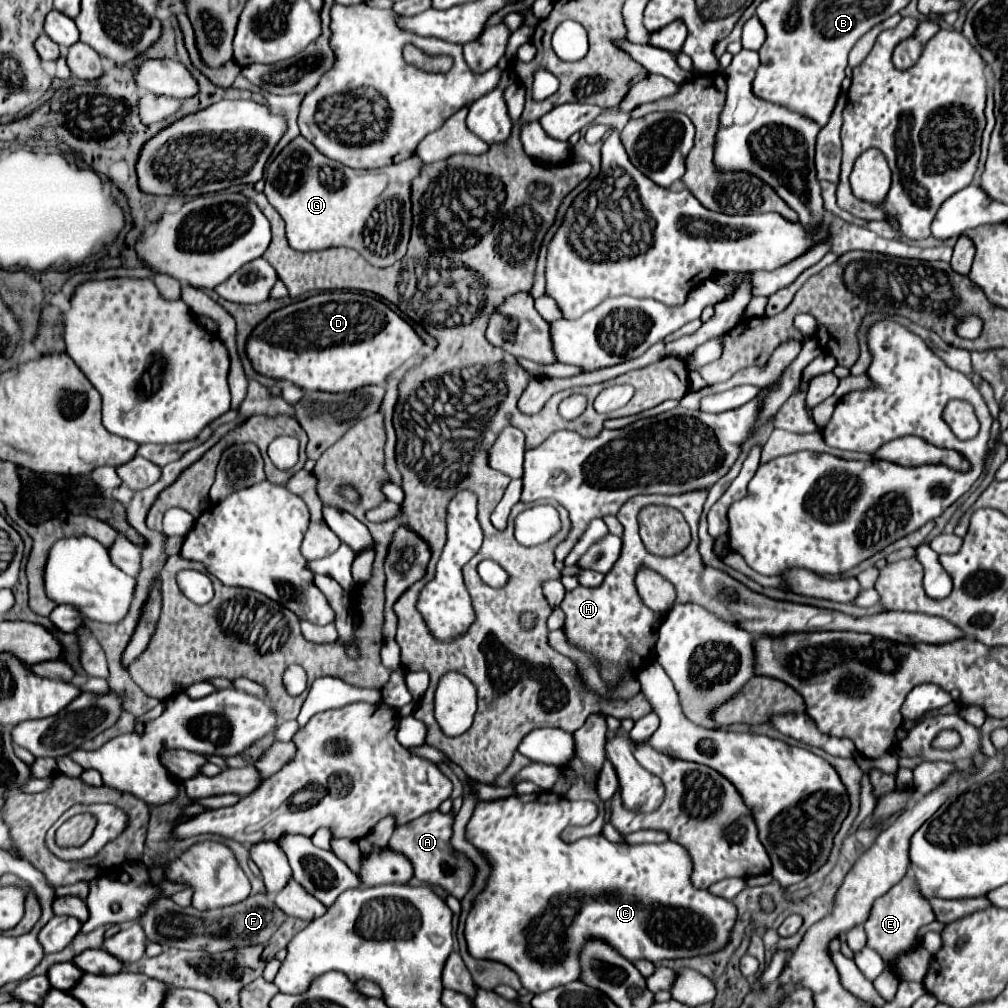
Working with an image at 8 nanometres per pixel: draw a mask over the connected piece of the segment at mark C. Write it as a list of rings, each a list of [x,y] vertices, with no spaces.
[[[535,792],[535,794],[515,794],[503,800],[493,800],[493,802],[483,802],[479,800],[475,804],[473,816],[467,824],[467,840],[483,854],[483,858],[489,862],[491,872],[487,878],[485,888],[477,894],[477,898],[473,900],[473,906],[469,910],[467,922],[465,922],[465,940],[467,940],[467,948],[469,954],[473,958],[483,958],[483,960],[495,960],[495,962],[503,962],[505,966],[509,966],[511,970],[515,970],[521,978],[521,984],[525,990],[531,990],[535,994],[551,990],[555,986],[565,986],[567,982],[573,982],[579,978],[581,970],[579,970],[579,962],[577,956],[585,944],[585,940],[589,940],[589,936],[599,936],[603,940],[607,940],[615,950],[619,950],[619,954],[623,954],[627,960],[637,960],[637,958],[645,958],[651,962],[663,960],[663,958],[691,958],[691,956],[699,956],[699,954],[709,954],[709,952],[717,952],[721,950],[727,942],[729,942],[729,932],[737,920],[737,910],[735,906],[719,896],[709,894],[707,890],[697,890],[691,886],[689,882],[689,874],[691,874],[691,860],[689,854],[685,852],[683,846],[667,840],[663,844],[639,844],[639,846],[629,846],[625,842],[615,844],[615,842],[607,842],[607,838],[603,836],[593,836],[593,838],[581,838],[577,842],[563,842],[559,838],[564,827],[570,825],[587,825],[597,816],[597,806],[591,802],[573,802],[561,796],[555,796],[555,792]]]

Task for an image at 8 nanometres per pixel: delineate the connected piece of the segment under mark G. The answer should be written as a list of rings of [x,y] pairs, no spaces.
[[[297,136],[269,164],[265,174],[265,196],[285,220],[287,238],[293,248],[307,252],[325,250],[331,246],[347,246],[367,258],[371,250],[367,250],[363,244],[363,230],[373,208],[381,202],[383,190],[387,190],[385,194],[405,196],[405,204],[409,204],[409,182],[419,174],[419,166],[419,156],[411,156],[399,164],[387,166],[391,180],[385,188],[375,170],[347,168],[317,152],[315,146],[303,136]]]

